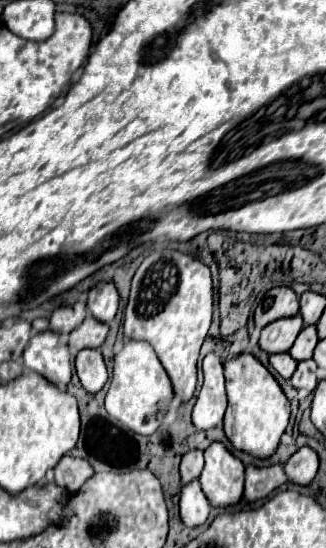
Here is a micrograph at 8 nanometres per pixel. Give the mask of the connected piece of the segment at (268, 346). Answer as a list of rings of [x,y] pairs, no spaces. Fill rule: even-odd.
[[[291,316],[291,318],[281,318],[275,320],[271,324],[267,324],[261,330],[261,338],[259,338],[259,346],[263,352],[267,354],[277,354],[277,352],[289,352],[289,348],[293,346],[295,338],[299,336],[303,328],[303,320],[301,316]]]

